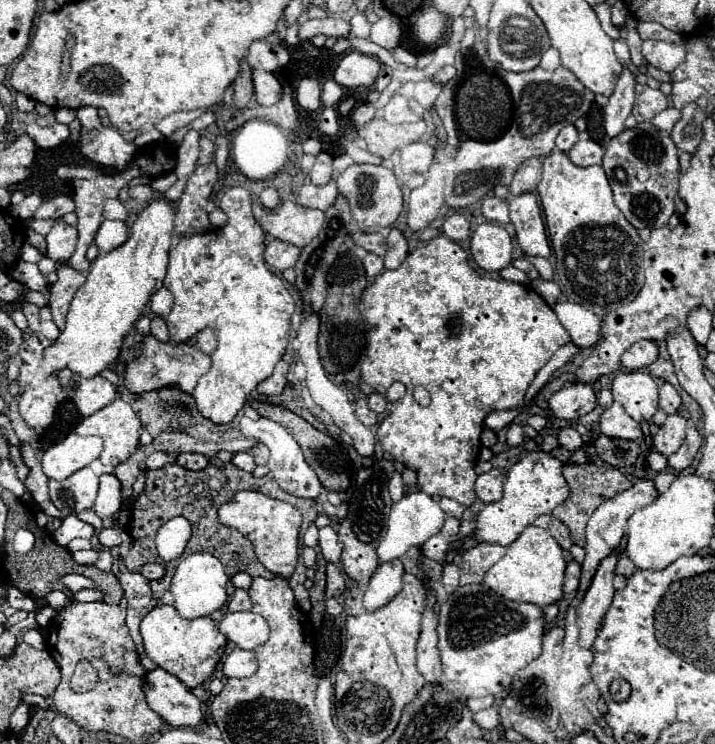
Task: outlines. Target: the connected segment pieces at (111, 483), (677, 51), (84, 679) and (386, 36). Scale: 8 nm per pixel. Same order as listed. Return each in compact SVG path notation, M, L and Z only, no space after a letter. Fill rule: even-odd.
M114 474L100 476L100 490L98 490L92 510L100 518L108 518L108 516L114 516L122 508L122 504L124 504L124 498L120 494L118 478Z
M644 40L642 56L646 58L648 64L652 64L664 72L672 72L678 64L684 62L686 48L678 46L678 44L660 42L660 40Z
M82 660L78 664L78 670L76 674L72 676L72 688L76 692L86 692L86 690L92 690L98 682L98 672L90 666L88 660Z
M380 18L378 22L372 24L372 32L370 32L370 40L388 48L388 50L394 50L398 46L398 40L400 40L400 20L398 18Z

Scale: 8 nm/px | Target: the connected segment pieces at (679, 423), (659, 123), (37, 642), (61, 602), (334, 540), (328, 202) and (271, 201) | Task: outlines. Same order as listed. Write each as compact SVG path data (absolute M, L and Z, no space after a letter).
M668 414L666 422L654 436L654 450L658 450L664 456L670 456L674 454L674 450L682 446L684 438L686 438L686 418L682 418L680 414Z
M666 108L666 110L662 110L660 114L656 114L656 116L652 118L652 124L654 124L658 130L670 132L670 130L674 128L674 124L678 122L678 118L680 118L680 110L676 110L676 108Z
M30 630L30 632L26 632L26 634L24 634L24 642L30 644L32 648L36 648L36 650L44 650L44 648L46 648L44 636L42 636L40 630Z
M54 590L54 592L50 592L50 594L46 596L46 604L48 604L50 608L54 608L54 610L62 610L62 608L68 604L68 596L66 596L64 592Z
M332 526L320 528L320 550L322 550L322 556L326 562L332 562L332 564L340 562L342 542L338 540L338 534Z
M330 180L326 186L316 186L316 184L304 184L298 192L298 204L306 208L318 208L318 210L328 210L338 196L336 180Z
M266 188L266 190L262 190L262 194L260 194L260 200L262 200L262 204L266 206L266 208L276 208L278 204L280 204L280 196L278 196L278 192L274 190L274 188Z

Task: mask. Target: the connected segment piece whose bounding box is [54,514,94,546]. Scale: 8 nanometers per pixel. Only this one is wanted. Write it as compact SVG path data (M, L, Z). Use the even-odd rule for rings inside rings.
M68 514L62 520L62 526L54 532L54 538L60 546L66 546L74 538L88 538L90 540L92 536L94 536L94 528L86 522L82 522L76 514Z

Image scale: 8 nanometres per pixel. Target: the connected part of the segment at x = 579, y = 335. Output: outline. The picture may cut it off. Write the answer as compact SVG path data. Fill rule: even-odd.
M558 302L554 306L554 312L558 314L562 326L566 326L566 330L570 332L572 342L578 344L580 348L594 346L594 344L598 344L602 340L600 320L596 318L596 314L582 308L580 304Z

